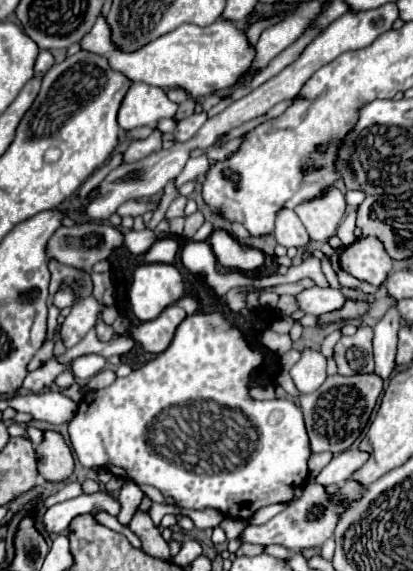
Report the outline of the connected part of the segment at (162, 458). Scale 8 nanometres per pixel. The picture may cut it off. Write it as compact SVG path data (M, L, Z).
M196 313L188 315L176 329L176 335L170 343L170 347L142 365L140 369L134 369L128 377L118 377L110 387L100 391L88 391L84 399L78 405L78 411L74 419L68 423L68 435L72 449L78 457L78 461L84 467L104 467L106 471L112 471L114 475L122 479L130 479L136 483L154 485L162 491L162 495L170 501L174 501L180 507L186 509L216 509L226 517L234 519L250 519L258 509L272 505L272 503L290 503L294 499L294 491L302 487L308 479L308 459L312 455L310 441L304 429L304 419L300 407L296 407L292 401L286 399L274 399L274 401L254 401L248 395L248 379L250 379L250 355L264 355L258 347L250 347L244 333L236 327L232 327L222 313Z

